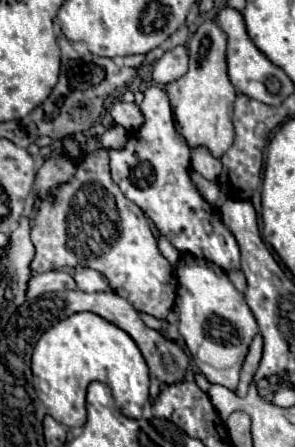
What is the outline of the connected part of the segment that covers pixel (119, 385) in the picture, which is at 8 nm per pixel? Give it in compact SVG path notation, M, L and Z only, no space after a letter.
M75 313L53 325L49 331L43 333L41 341L37 341L31 359L33 387L38 397L41 397L43 405L47 407L47 413L67 427L83 427L86 422L86 390L91 381L109 385L121 413L133 419L141 417L143 405L150 400L149 370L141 351L137 349L137 345L133 345L133 339L127 333L121 333L121 329L109 325L109 321L97 317L95 313Z

